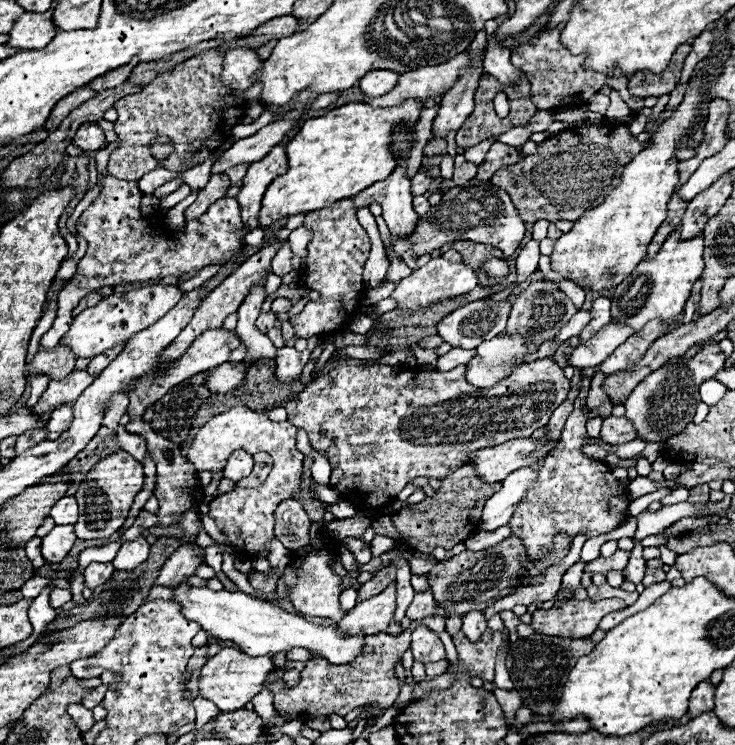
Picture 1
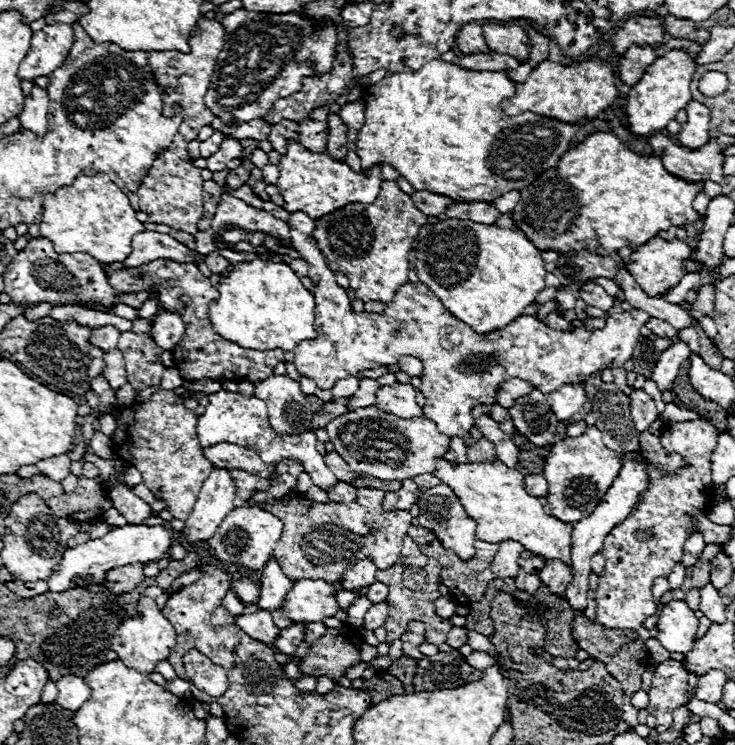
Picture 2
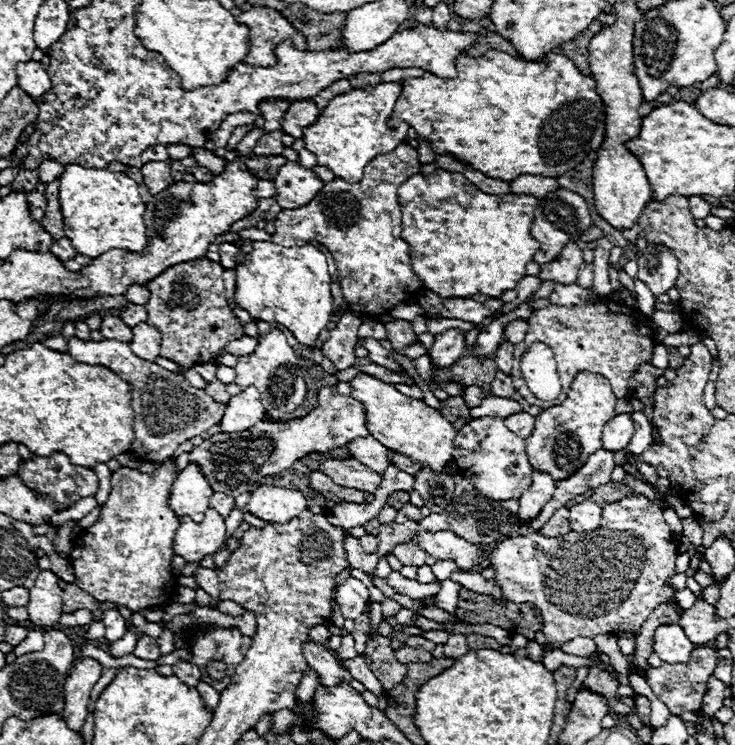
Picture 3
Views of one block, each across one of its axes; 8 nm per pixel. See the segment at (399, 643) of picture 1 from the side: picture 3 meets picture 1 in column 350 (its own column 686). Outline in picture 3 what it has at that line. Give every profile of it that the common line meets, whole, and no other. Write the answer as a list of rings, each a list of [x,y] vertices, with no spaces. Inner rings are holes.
[[[696,646],[694,652],[690,654],[690,660],[684,664],[662,664],[658,668],[646,670],[646,682],[650,684],[658,700],[662,700],[672,714],[680,716],[682,712],[694,712],[700,708],[702,696],[706,692],[706,686],[700,686],[700,684],[706,684],[708,676],[714,674],[716,662],[718,662],[716,650],[712,646]]]

